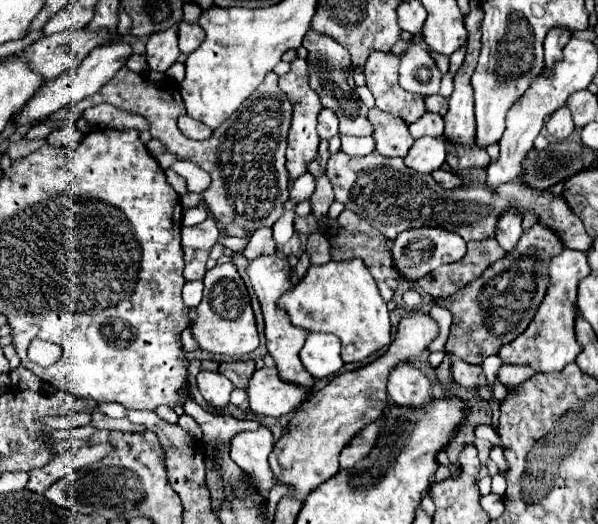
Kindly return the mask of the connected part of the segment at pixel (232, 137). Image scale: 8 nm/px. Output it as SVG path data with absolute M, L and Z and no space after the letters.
M122 67L116 77L98 91L98 101L146 117L150 135L158 139L168 153L200 165L212 177L212 183L202 197L218 223L226 225L240 221L246 231L254 231L258 227L272 227L280 219L282 207L288 199L284 151L292 121L292 101L288 101L288 97L280 91L276 73L268 73L248 101L244 101L244 105L240 105L240 109L232 113L232 117L228 117L228 121L224 121L218 129L214 129L210 139L204 141L192 141L180 133L177 119L186 114L186 109L178 87L170 81L154 83L146 75Z

